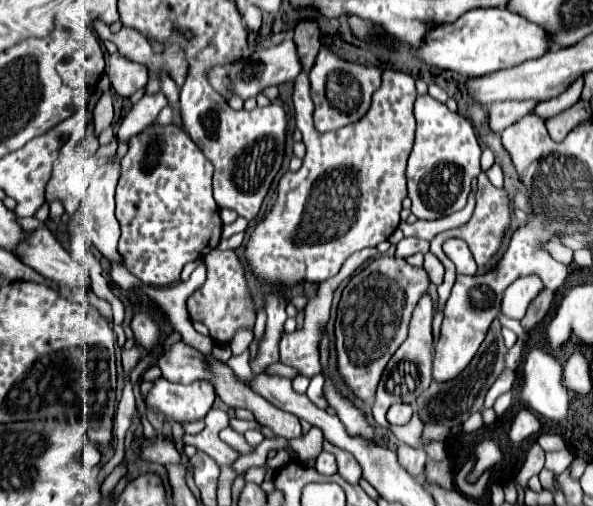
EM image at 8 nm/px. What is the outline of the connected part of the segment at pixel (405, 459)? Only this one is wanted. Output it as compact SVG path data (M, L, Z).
M406 444L398 446L398 462L400 462L400 466L404 466L404 470L410 476L414 476L414 478L424 476L424 462L426 460L428 460L428 456L424 450L416 450Z

